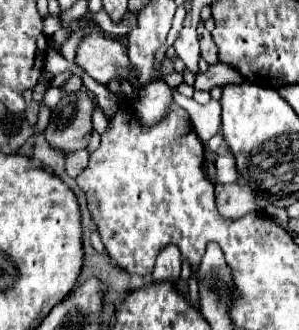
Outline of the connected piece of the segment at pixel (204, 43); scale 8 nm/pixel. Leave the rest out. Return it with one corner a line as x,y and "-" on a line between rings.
201,21
197,27
197,34
199,37
199,45
201,45
201,55
209,65
219,63
219,53
217,53
217,45
211,39
211,33
205,29
204,22

